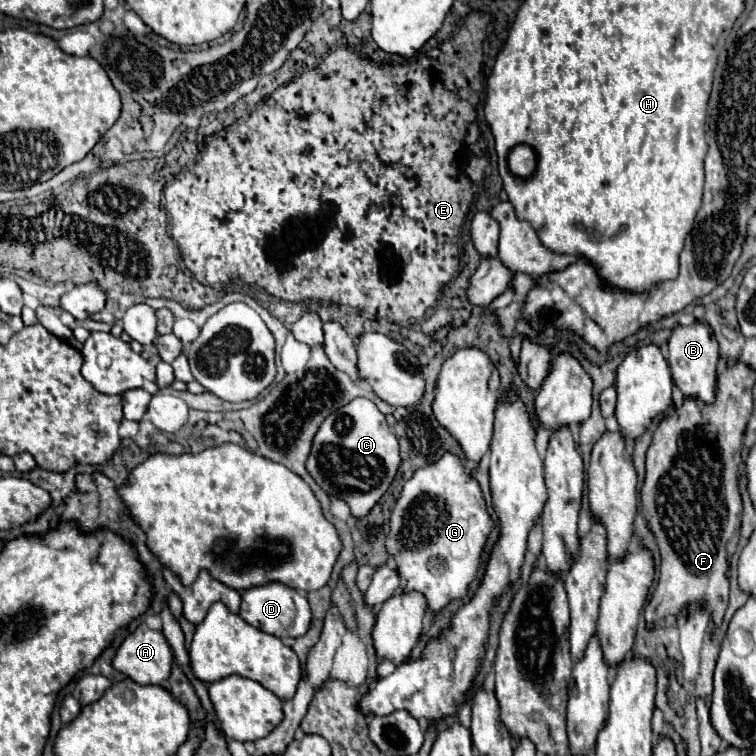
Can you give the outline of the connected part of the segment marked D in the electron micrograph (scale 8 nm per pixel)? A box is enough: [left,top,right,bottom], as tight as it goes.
[238,582,312,638]

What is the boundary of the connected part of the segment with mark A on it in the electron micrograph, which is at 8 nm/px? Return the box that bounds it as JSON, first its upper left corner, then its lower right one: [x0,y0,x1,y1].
[112,622,174,686]

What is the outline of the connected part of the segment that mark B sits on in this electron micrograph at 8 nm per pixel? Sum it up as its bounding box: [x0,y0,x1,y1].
[668,320,718,402]

